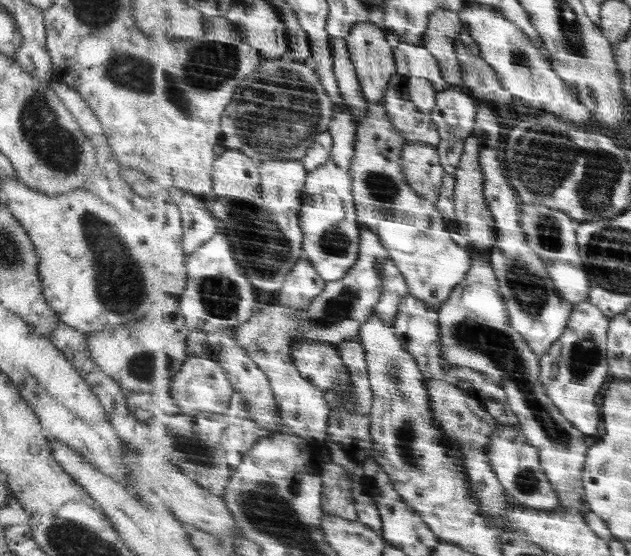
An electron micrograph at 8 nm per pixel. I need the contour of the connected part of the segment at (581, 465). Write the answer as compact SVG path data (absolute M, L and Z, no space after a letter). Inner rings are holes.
M479 254L473 257L469 280L457 287L439 310L445 360L484 372L493 381L509 388L511 408L517 410L519 418L523 418L521 424L529 442L535 448L540 448L544 471L560 493L561 509L585 515L592 511L584 485L590 449L585 442L585 434L561 412L556 401L549 398L546 385L541 382L541 355L530 347L528 340L512 325L512 313L504 292L501 292L501 280L493 266Z

